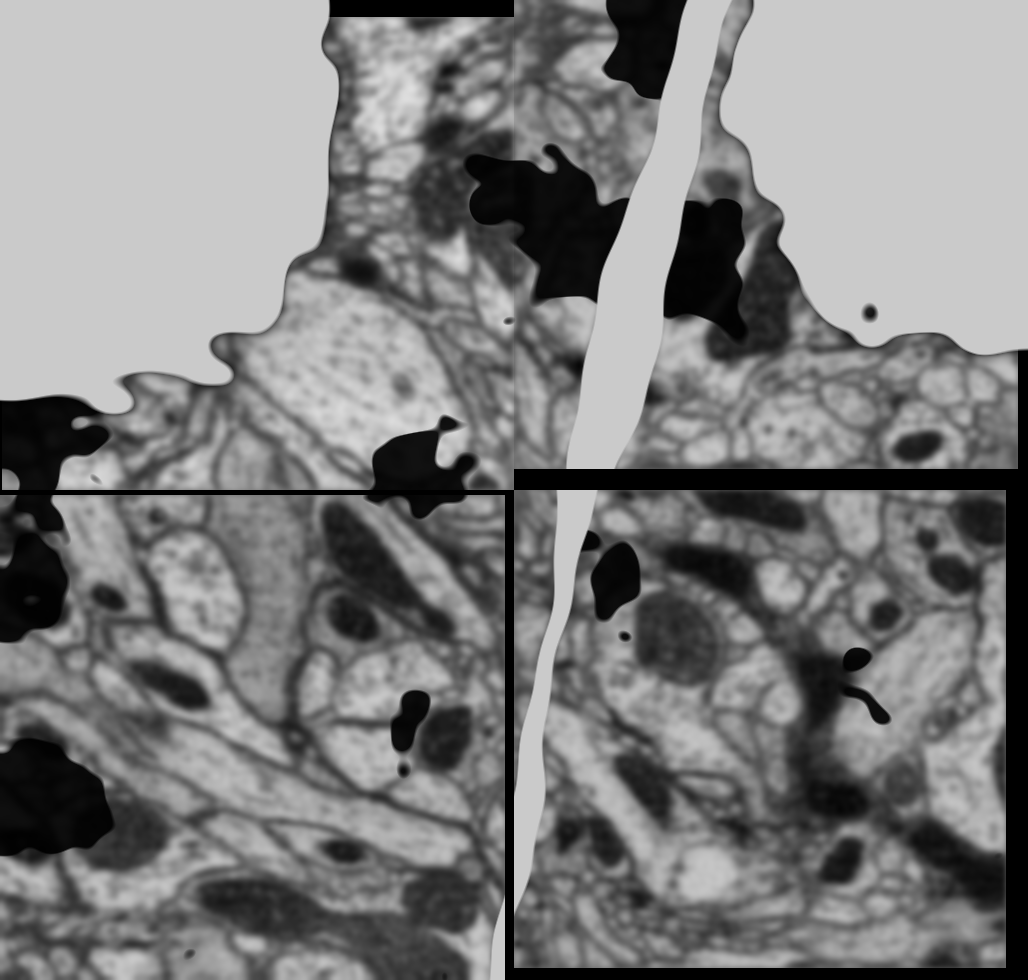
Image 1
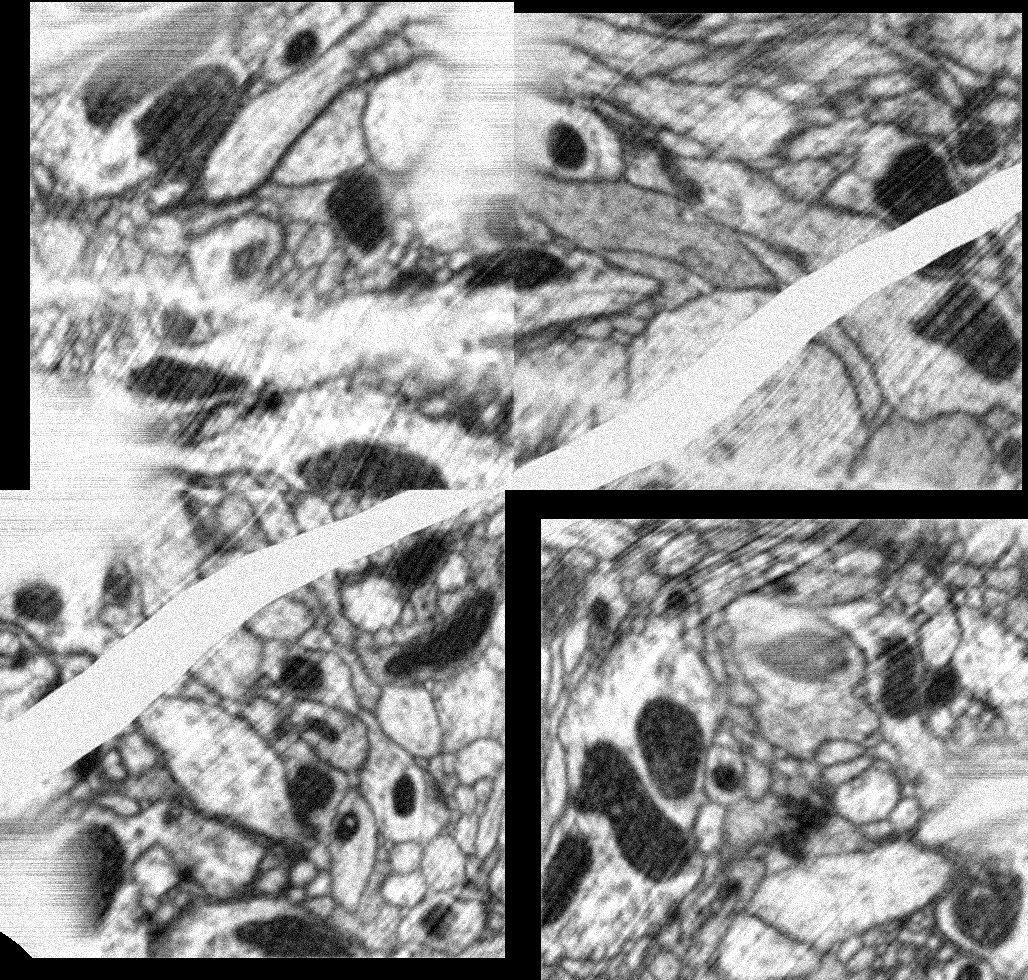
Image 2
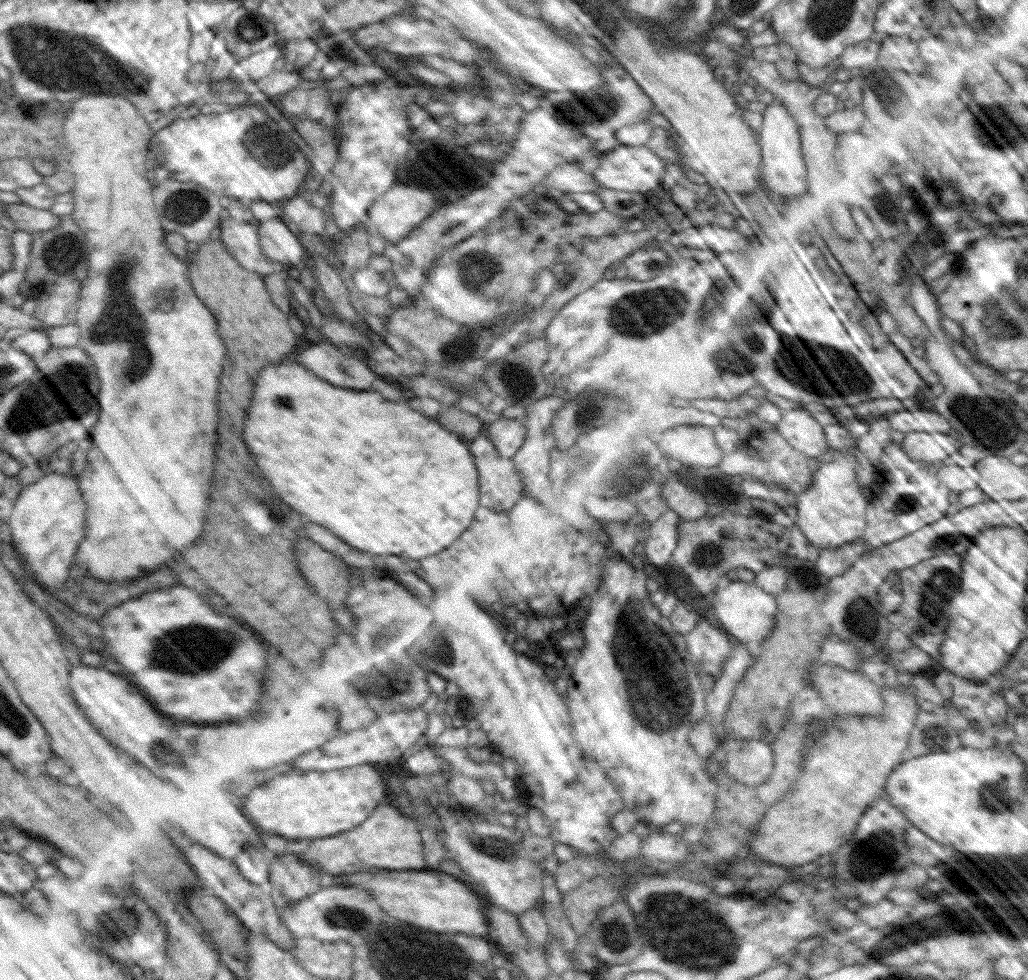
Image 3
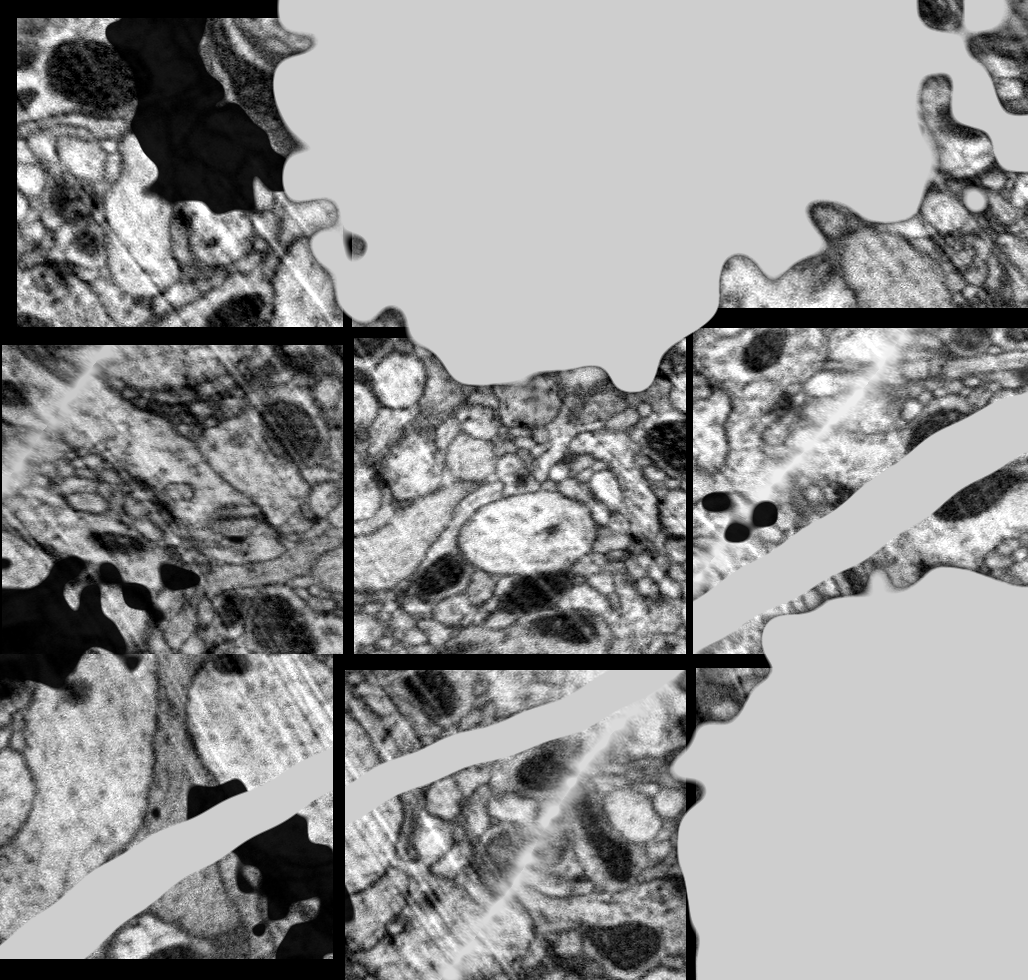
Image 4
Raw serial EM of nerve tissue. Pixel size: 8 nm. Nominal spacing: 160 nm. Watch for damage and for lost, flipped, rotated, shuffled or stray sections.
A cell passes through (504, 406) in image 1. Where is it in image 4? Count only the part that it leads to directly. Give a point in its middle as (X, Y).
(442, 798)

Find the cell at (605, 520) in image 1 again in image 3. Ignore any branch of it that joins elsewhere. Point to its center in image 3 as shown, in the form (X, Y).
(610, 511)

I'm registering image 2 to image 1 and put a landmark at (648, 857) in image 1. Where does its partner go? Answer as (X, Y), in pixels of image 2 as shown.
(155, 358)

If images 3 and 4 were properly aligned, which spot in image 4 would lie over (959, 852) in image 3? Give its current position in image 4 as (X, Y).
(511, 576)

